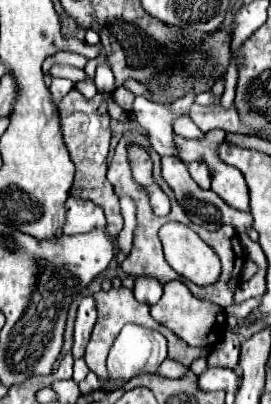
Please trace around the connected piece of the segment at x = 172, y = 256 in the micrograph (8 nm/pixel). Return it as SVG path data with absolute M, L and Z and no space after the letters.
M166 223L158 237L170 267L196 285L212 285L220 277L220 259L190 227L184 223Z

